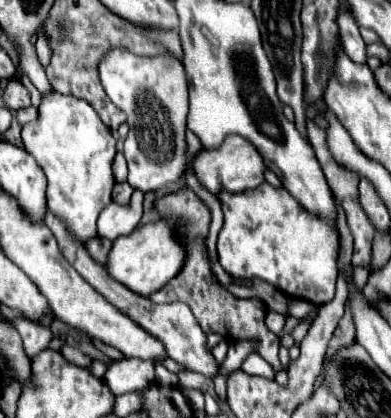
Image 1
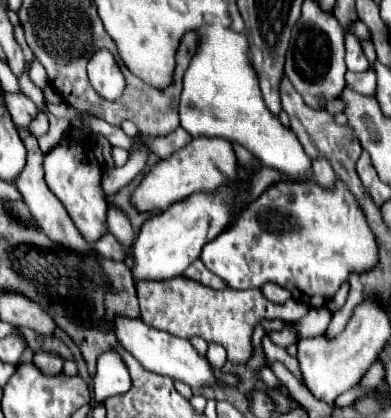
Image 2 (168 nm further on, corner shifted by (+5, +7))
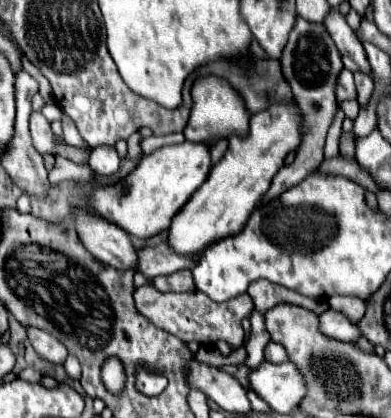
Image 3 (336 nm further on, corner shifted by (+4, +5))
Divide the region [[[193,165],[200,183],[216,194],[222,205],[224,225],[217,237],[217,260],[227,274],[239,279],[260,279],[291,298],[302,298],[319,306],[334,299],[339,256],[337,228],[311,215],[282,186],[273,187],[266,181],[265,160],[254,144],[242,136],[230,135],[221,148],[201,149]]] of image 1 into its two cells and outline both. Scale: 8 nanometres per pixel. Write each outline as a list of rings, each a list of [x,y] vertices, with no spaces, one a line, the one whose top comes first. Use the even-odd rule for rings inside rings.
[[[230,135],[218,149],[201,149],[193,165],[200,183],[210,193],[216,195],[221,188],[227,188],[228,192],[237,193],[246,189],[256,189],[266,181],[267,167],[262,153],[242,136]]]
[[[268,181],[256,189],[237,193],[221,188],[217,197],[224,213],[224,225],[217,237],[217,260],[227,274],[239,279],[260,279],[291,298],[302,298],[319,306],[334,299],[339,256],[339,234],[335,226],[311,215],[285,188],[273,187]]]

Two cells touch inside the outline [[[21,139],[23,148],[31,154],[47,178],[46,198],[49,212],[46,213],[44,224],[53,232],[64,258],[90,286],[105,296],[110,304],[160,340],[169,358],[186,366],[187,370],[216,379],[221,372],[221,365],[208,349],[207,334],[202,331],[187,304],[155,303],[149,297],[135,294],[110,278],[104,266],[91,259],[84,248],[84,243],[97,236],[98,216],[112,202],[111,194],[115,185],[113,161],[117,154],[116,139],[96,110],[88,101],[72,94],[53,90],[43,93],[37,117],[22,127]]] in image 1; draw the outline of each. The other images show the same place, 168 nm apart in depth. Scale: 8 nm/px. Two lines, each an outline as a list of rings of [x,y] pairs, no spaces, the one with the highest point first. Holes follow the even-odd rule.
[[[53,90],[42,94],[37,117],[21,130],[23,148],[47,178],[48,211],[59,218],[67,233],[86,243],[97,236],[100,212],[112,202],[116,139],[96,110],[83,98]]]
[[[50,211],[46,213],[44,224],[53,232],[60,252],[70,262],[70,265],[78,271],[78,274],[84,277],[84,280],[90,286],[93,286],[96,291],[100,292],[102,296],[105,296],[110,304],[116,306],[125,316],[129,316],[136,324],[140,325],[140,328],[149,332],[151,336],[160,340],[169,358],[182,366],[186,366],[187,370],[193,370],[193,372],[199,372],[199,374],[203,374],[207,378],[216,379],[216,376],[221,372],[221,365],[216,362],[216,358],[212,356],[211,350],[208,349],[207,334],[202,331],[202,327],[198,324],[192,309],[187,304],[184,304],[184,302],[155,303],[149,297],[135,294],[120,282],[110,278],[104,266],[91,259],[91,256],[84,248],[84,243],[74,239],[70,233],[67,233],[61,220],[55,218]]]

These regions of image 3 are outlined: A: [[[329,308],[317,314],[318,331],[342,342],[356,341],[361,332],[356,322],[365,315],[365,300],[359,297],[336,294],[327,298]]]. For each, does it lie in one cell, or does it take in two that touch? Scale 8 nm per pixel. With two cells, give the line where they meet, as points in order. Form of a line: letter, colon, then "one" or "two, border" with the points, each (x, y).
A: two, border (329, 308), (341, 312), (355, 323)

